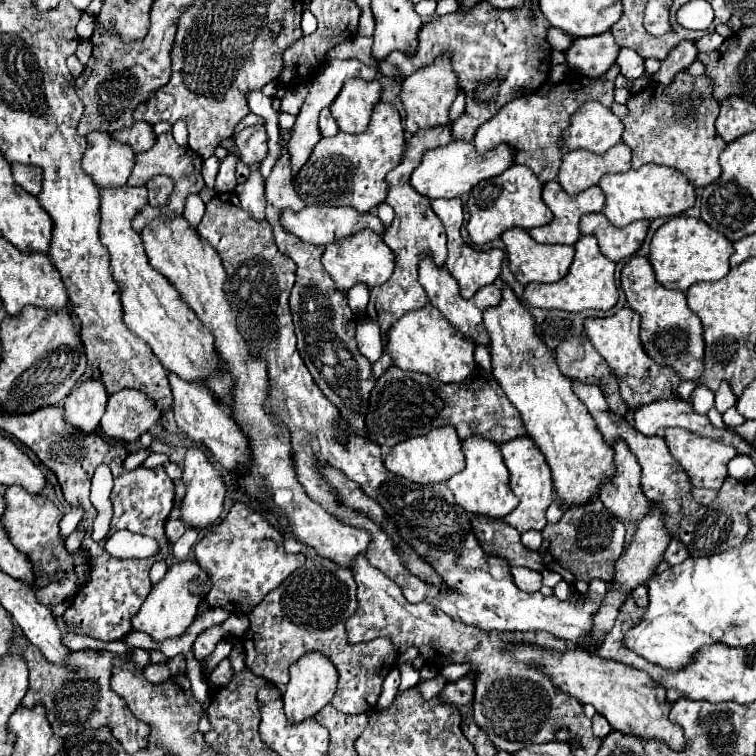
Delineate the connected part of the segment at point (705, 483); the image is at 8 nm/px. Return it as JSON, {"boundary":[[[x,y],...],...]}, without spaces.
{"boundary":[[[666,429],[666,445],[670,453],[676,457],[676,461],[690,475],[690,481],[694,483],[694,487],[704,487],[704,489],[722,487],[724,477],[726,477],[726,465],[736,455],[736,449],[732,445],[724,445],[708,437],[692,435],[692,431],[684,431],[684,429]]]}

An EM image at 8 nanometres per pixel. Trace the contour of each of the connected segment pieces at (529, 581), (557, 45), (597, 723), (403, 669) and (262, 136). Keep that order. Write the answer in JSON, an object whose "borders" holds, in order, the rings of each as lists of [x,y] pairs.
{"borders":[[[[512,567],[512,579],[522,591],[540,591],[542,587],[542,575],[538,571],[526,569],[526,567]]],[[[555,27],[550,28],[547,35],[547,41],[549,41],[552,49],[558,49],[558,51],[568,49],[575,39],[576,37]]],[[[594,715],[594,719],[592,719],[592,729],[594,729],[594,735],[598,737],[598,739],[604,739],[612,729],[610,729],[610,723],[602,717],[602,715]]],[[[400,663],[398,665],[400,673],[402,673],[402,685],[400,685],[400,691],[408,689],[408,687],[414,687],[418,683],[418,671],[412,667],[412,663]]],[[[252,125],[246,127],[238,133],[236,137],[240,153],[242,153],[242,161],[246,165],[254,163],[254,161],[262,161],[268,153],[268,135],[266,135],[266,127],[264,125]]]]}

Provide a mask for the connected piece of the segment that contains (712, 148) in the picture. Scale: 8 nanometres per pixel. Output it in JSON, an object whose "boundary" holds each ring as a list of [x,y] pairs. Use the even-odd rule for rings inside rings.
{"boundary":[[[684,69],[672,79],[672,83],[668,87],[664,87],[662,83],[650,81],[648,87],[644,87],[642,91],[632,93],[628,97],[626,107],[628,107],[628,113],[626,113],[626,117],[622,117],[622,123],[626,127],[622,141],[632,149],[632,167],[634,169],[640,169],[646,163],[668,165],[668,167],[682,171],[688,177],[688,181],[696,187],[706,187],[720,177],[718,155],[726,147],[726,143],[714,127],[720,105],[716,103],[716,99],[712,99],[712,81],[708,79],[708,75],[694,77],[688,73],[688,69]]]}

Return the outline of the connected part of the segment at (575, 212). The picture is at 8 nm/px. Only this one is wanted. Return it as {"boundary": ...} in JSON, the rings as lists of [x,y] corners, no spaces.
{"boundary":[[[550,181],[544,185],[544,203],[554,213],[552,223],[544,227],[530,229],[530,237],[538,243],[560,243],[574,245],[580,237],[580,217],[590,211],[602,211],[604,193],[600,187],[590,187],[578,195],[568,195],[558,181]]]}

